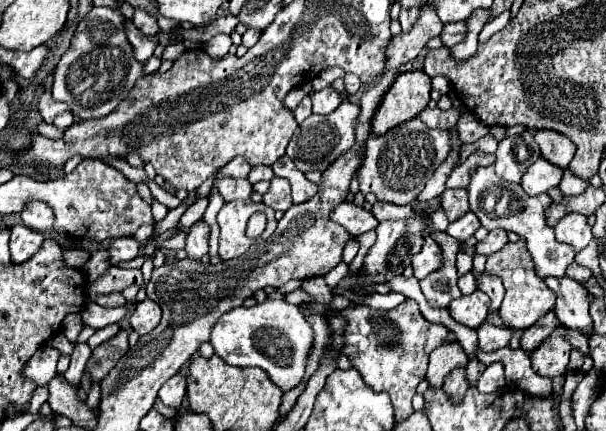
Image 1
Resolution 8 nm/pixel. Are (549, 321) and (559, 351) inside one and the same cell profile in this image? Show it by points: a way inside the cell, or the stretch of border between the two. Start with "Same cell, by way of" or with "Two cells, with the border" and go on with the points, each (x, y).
Two cells, with the border (530, 353), (534, 352), (539, 347), (539, 344), (547, 336), (551, 335), (555, 328), (561, 326)

